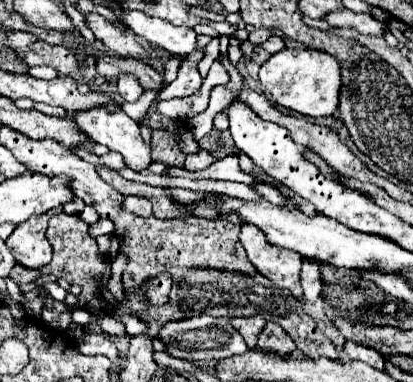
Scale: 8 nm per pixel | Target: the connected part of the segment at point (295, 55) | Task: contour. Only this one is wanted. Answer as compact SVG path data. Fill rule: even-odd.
M286 47L274 53L260 67L258 77L270 101L294 113L300 113L306 117L334 117L338 111L338 95L342 87L340 65L334 57L328 57L328 53L316 51L316 49Z

